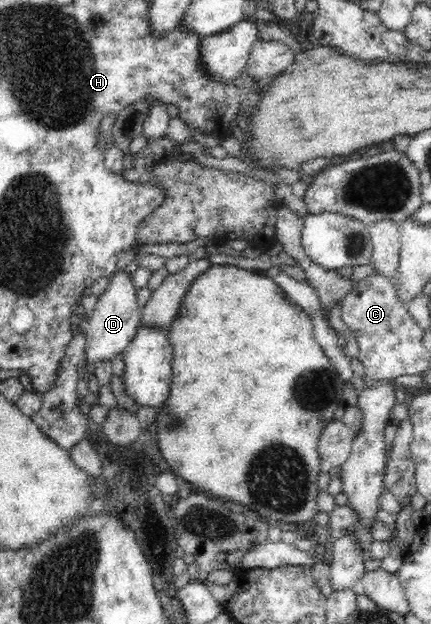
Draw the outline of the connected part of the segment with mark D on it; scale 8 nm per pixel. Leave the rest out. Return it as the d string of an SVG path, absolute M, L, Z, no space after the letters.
M115 271L111 276L111 283L106 287L105 292L99 296L91 316L88 318L87 347L85 347L85 366L87 374L94 375L96 366L103 361L110 361L115 356L120 355L132 341L132 337L141 327L141 315L143 308L138 305L137 291L131 281L131 276L123 271Z

